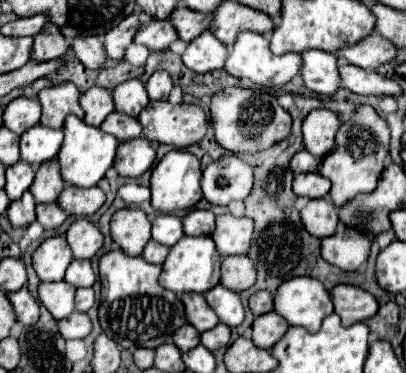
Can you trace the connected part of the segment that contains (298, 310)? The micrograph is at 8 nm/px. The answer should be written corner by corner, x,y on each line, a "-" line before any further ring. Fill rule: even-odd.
303,276
287,280
277,288
275,312
291,326
303,326
309,332
317,332
323,318
333,314
333,302
319,280

